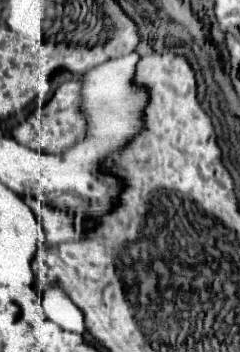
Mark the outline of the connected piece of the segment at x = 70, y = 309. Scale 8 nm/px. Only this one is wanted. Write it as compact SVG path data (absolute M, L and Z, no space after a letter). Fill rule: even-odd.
M58 286L44 292L44 314L62 330L84 334L84 316L80 314L80 308L74 306Z

